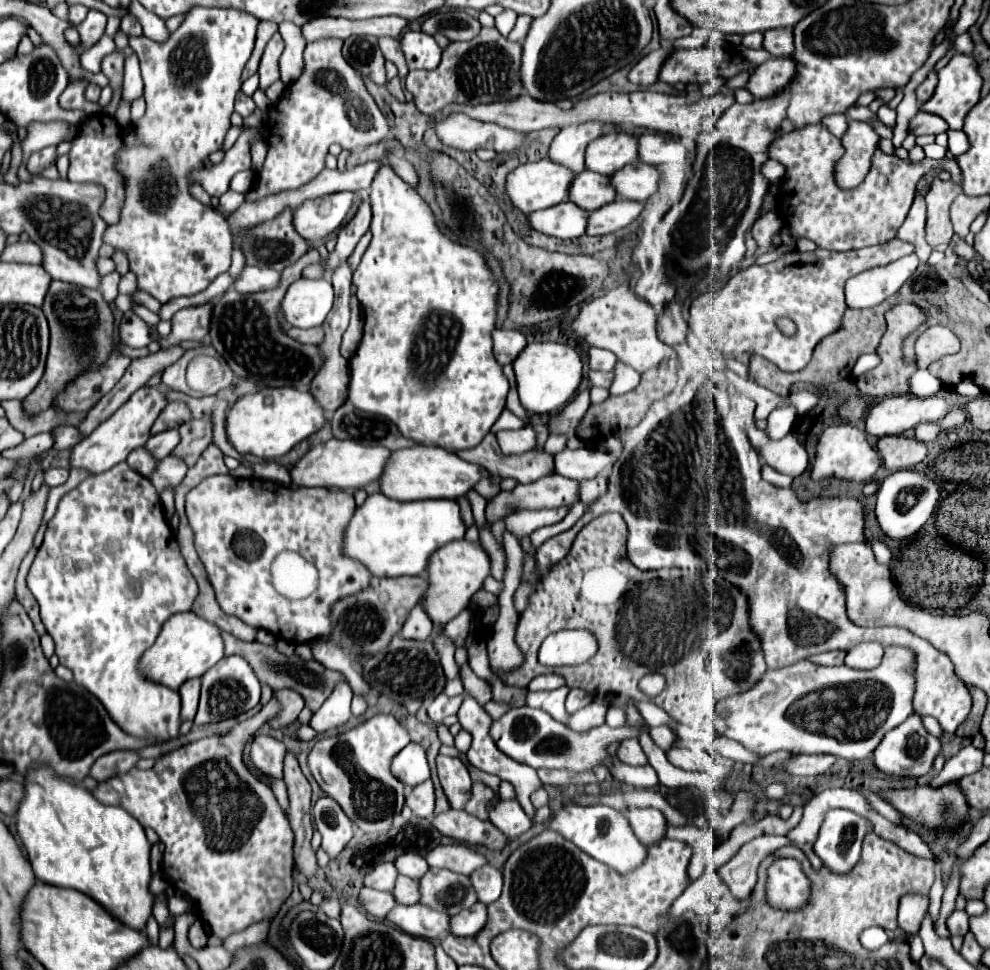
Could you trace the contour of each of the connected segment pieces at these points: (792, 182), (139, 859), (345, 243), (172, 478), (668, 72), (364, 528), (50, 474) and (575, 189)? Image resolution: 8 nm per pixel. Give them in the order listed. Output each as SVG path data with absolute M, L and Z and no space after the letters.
M824 124L816 126L806 126L804 130L794 130L792 134L784 134L784 138L778 138L772 144L772 150L768 150L768 156L782 162L786 166L786 176L780 184L780 206L778 210L782 212L784 224L790 228L790 232L800 238L810 238L816 242L820 248L826 250L854 250L854 248L864 248L864 246L876 246L876 244L886 244L888 240L896 238L898 228L906 220L906 214L912 206L916 184L924 172L930 168L942 168L952 174L954 182L960 182L960 168L954 160L930 160L926 158L922 164L906 164L898 156L890 158L882 154L882 150L876 150L872 158L872 168L868 176L864 178L862 184L856 188L844 190L836 184L836 164L844 156L844 146L842 140L836 138Z
M48 764L28 768L24 798L16 810L16 830L38 880L76 888L100 902L120 922L144 930L154 896L148 892L150 842L140 822L120 806L102 804L84 786L70 784Z
M362 200L356 216L340 230L338 234L338 244L334 248L334 252L328 254L328 258L324 260L324 272L330 274L334 272L340 262L348 260L348 256L354 252L358 240L368 232L370 228L370 220L372 220L372 212L370 212L370 202L368 200Z
M170 454L158 462L158 468L156 468L154 476L150 476L150 480L156 486L156 490L162 492L166 486L176 486L184 478L186 470L188 470L188 466L184 464L184 460L180 462L178 456Z
M708 48L672 50L658 72L658 80L668 84L676 84L676 82L704 84L714 74L718 74L718 68L712 50Z
M370 494L366 502L360 508L356 508L352 522L346 530L346 554L368 566L376 577L420 576L426 572L428 560L438 548L442 548L452 540L464 538L464 534L466 534L466 524L462 520L460 506L456 500L400 502L384 494Z
M48 468L44 472L44 484L48 488L54 488L58 484L64 484L66 478L68 478L68 470L64 470L64 468Z
M584 170L576 176L576 182L570 190L570 200L578 206L584 206L584 210L594 212L610 202L616 200L616 190L608 176Z

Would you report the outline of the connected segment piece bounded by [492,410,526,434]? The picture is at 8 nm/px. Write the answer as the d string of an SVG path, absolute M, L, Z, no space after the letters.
M504 410L504 412L500 414L500 418L496 420L496 424L492 426L492 432L496 434L498 430L518 430L518 428L522 428L522 426L526 426L526 420L520 420L520 418L514 416L510 410Z

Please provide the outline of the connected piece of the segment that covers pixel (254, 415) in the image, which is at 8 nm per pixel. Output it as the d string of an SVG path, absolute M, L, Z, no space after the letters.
M262 388L236 400L228 412L226 432L230 444L240 454L254 454L274 460L288 454L296 444L322 430L324 424L324 410L310 392L296 388Z

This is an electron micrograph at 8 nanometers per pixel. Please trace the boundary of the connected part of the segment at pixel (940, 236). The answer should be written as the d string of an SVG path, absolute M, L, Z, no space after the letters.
M934 178L932 186L926 194L926 240L932 246L948 244L952 240L952 222L950 222L950 206L956 196L962 194L962 186L952 180Z

